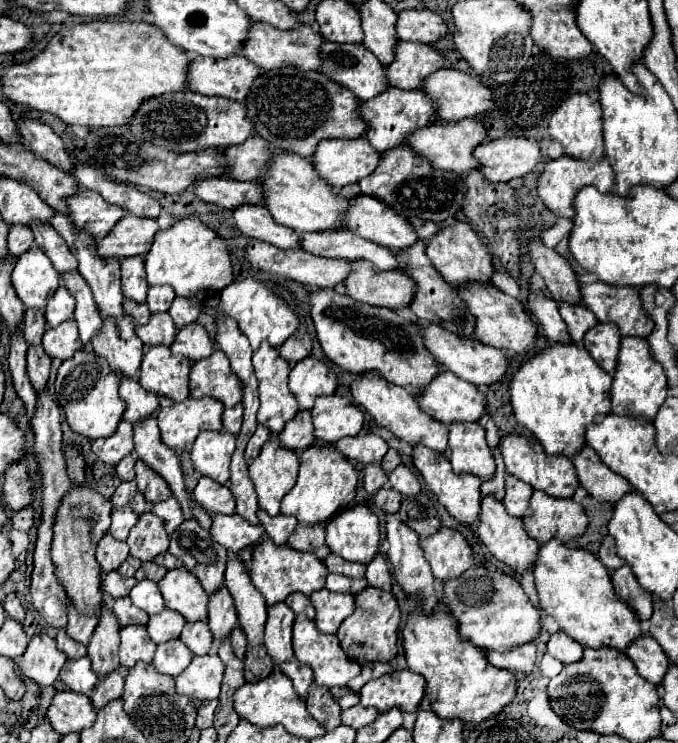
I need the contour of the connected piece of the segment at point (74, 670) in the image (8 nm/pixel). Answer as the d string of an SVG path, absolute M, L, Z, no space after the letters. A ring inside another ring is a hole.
M88 655L80 657L80 659L68 659L60 671L60 679L66 683L66 687L70 691L84 693L84 695L88 695L98 681L98 677L88 661Z

